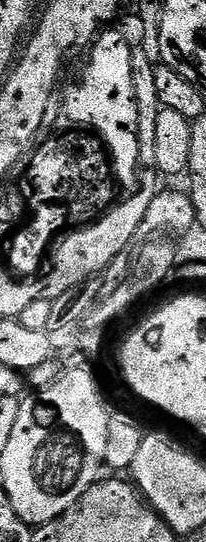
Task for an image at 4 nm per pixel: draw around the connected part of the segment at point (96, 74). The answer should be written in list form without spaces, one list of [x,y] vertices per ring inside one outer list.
[[[119,31],[100,32],[94,40],[89,61],[77,85],[65,93],[67,119],[75,125],[96,132],[105,143],[111,143],[117,159],[119,177],[124,183],[134,181],[135,156],[140,153],[138,141],[138,105],[132,75],[133,47]]]

